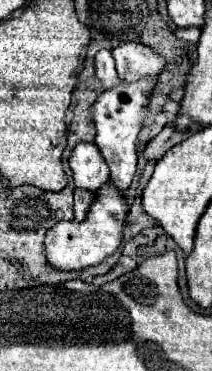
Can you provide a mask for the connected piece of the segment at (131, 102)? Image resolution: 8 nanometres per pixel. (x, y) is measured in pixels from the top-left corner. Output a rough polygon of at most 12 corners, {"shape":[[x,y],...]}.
{"shape":[[120,82],[90,108],[110,182],[136,174],[136,136],[154,84]]}

